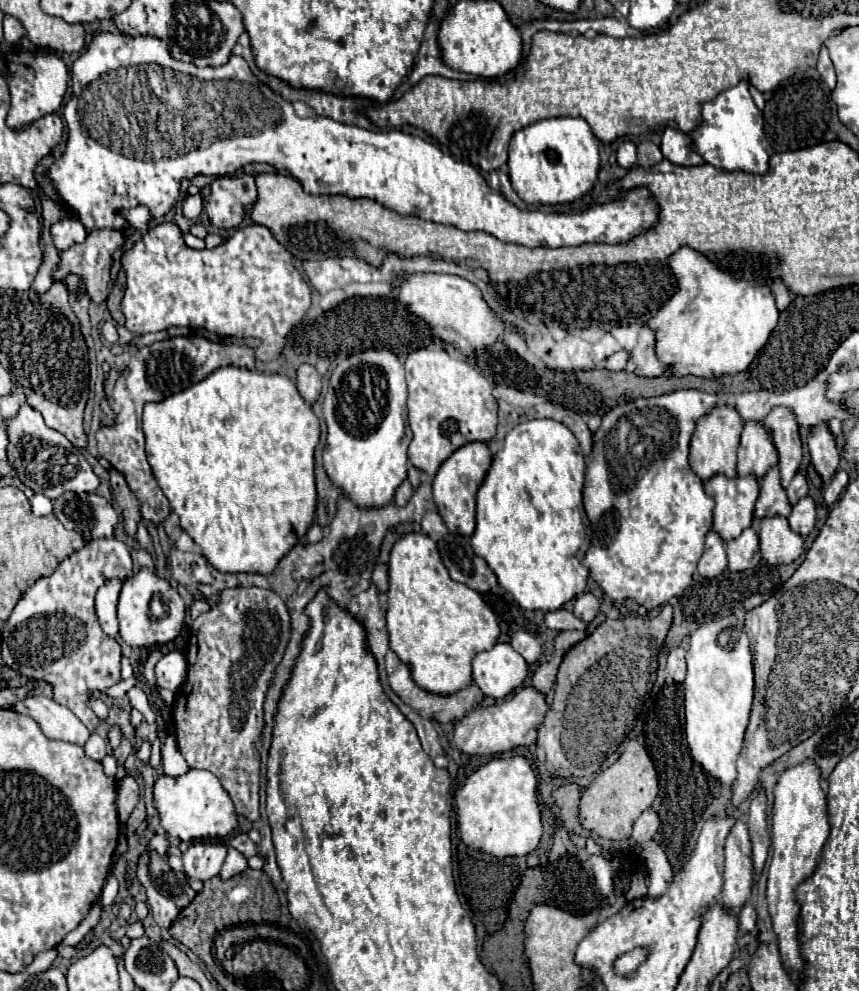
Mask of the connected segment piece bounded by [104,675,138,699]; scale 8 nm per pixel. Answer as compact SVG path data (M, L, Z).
M133 675L129 679L121 680L113 687L106 689L104 693L113 699L119 699L122 698L132 687L137 685L137 683L138 679Z

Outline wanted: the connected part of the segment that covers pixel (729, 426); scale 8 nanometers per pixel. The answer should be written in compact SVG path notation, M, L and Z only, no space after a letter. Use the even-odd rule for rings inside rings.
M719 403L709 413L705 413L695 429L695 435L691 439L691 453L689 463L693 471L705 481L717 473L725 473L727 477L737 475L737 447L739 447L739 435L743 429L743 419L737 413L737 407Z

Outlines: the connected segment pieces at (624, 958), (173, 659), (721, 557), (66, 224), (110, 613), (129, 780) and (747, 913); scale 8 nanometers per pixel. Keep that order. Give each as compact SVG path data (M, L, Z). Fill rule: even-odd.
M637 947L637 949L633 949L633 951L625 953L625 955L621 955L621 957L615 961L615 971L617 971L619 975L631 975L631 973L637 969L637 965L645 959L645 955L647 955L647 951L641 949L641 947Z
M179 651L163 655L155 667L157 685L169 691L179 691L179 687L185 681L185 673L187 673L187 661Z
M709 531L705 539L705 551L699 561L699 575L713 579L727 569L727 555L725 555L725 541L715 533Z
M71 217L71 219L61 219L57 225L53 225L53 237L57 237L57 249L63 251L73 243L85 241L87 231L77 217Z
M111 579L97 591L97 599L95 599L95 609L97 609L99 623L101 623L103 631L111 637L115 637L119 633L119 623L117 623L119 591L121 591L121 581Z
M125 777L117 783L116 808L121 823L125 824L138 803L139 787L133 777Z
M747 903L743 909L741 909L741 913L739 913L739 927L741 927L741 933L745 935L745 933L751 933L753 929L755 929L755 919L757 919L757 913L755 913L755 909Z

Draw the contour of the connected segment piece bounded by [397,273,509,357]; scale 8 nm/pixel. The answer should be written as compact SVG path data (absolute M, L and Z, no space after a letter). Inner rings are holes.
M433 273L405 275L403 281L397 285L397 291L399 291L397 297L399 303L407 305L409 311L421 317L441 341L453 343L453 347L465 357L473 357L477 349L487 349L491 355L499 357L507 349L499 339L499 335L509 327L493 317L491 309L481 297L481 291L467 279L453 275L433 275Z

